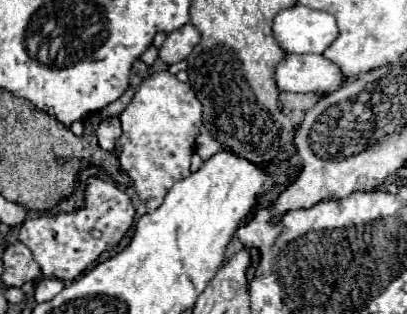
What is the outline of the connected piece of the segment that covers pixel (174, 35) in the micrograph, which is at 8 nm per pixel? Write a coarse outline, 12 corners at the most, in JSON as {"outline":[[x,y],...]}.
{"outline":[[191,24],[167,34],[159,58],[167,64],[191,54],[199,32]]}

